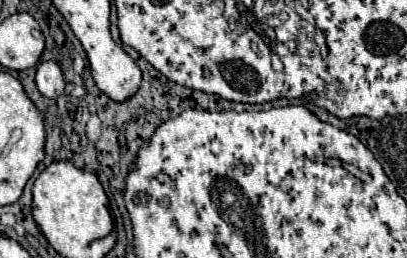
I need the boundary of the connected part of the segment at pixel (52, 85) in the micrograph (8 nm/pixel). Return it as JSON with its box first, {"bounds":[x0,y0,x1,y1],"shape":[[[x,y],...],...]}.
{"bounds":[36,61,66,99],"shape":[[[46,61],[46,63],[38,65],[38,69],[36,69],[36,87],[48,99],[56,99],[58,95],[64,93],[66,81],[64,81],[62,71],[60,71],[56,61]]]}

